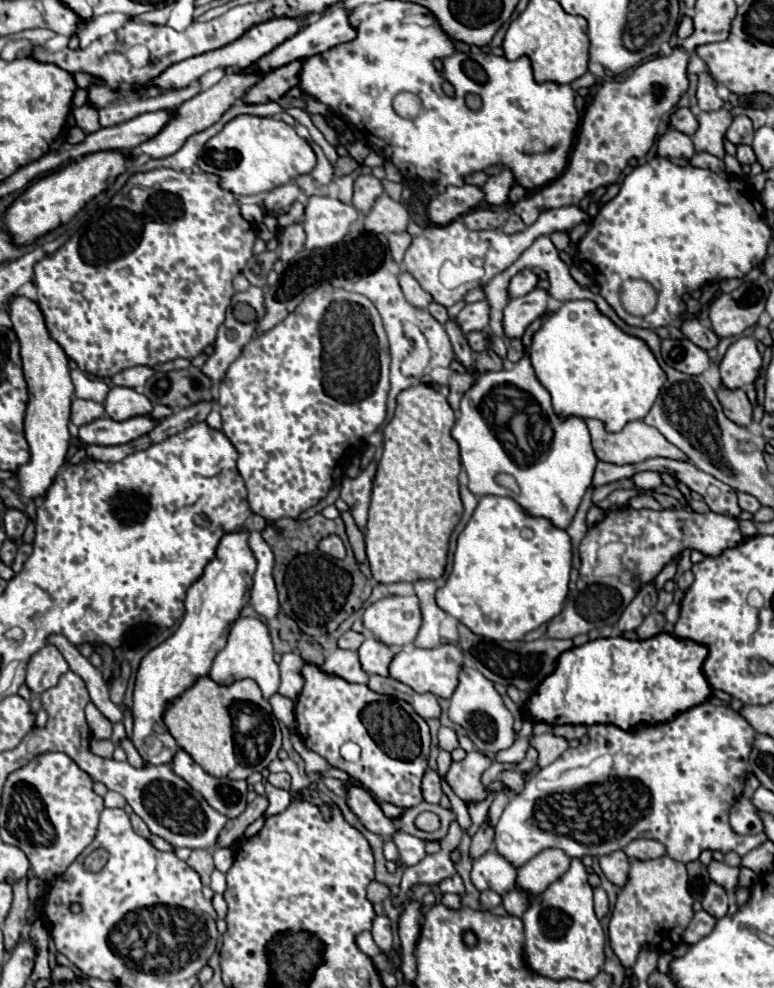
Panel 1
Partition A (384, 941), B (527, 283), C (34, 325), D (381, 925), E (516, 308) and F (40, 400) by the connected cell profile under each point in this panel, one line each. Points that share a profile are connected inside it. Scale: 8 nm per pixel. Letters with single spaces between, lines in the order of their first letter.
A D
B
C F
E

